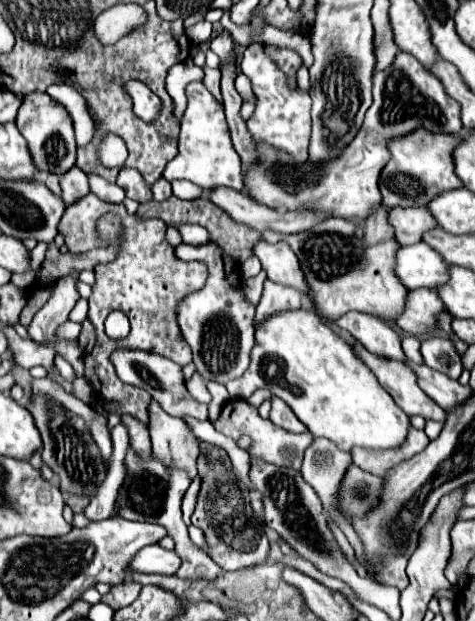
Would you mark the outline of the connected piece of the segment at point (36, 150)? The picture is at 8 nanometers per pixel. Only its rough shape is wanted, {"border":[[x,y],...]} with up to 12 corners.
{"border":[[28,93],[16,125],[40,171],[76,165],[72,117]]}

